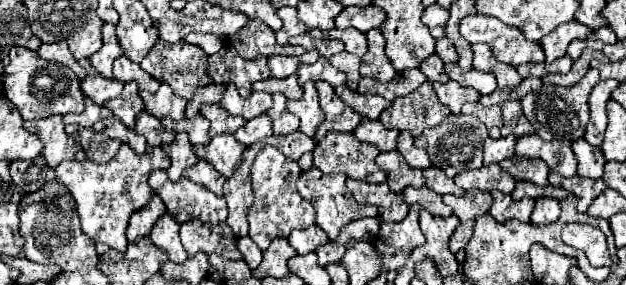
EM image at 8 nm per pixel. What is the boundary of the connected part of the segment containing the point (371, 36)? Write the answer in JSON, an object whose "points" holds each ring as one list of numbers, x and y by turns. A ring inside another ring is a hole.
{"points":[[369,30,367,40,369,40,369,50,361,58,361,68,359,68,361,76,369,76,369,78,375,78,379,82,393,80,397,72,395,72,395,68,391,66,391,62,385,56,383,34,379,30]]}

